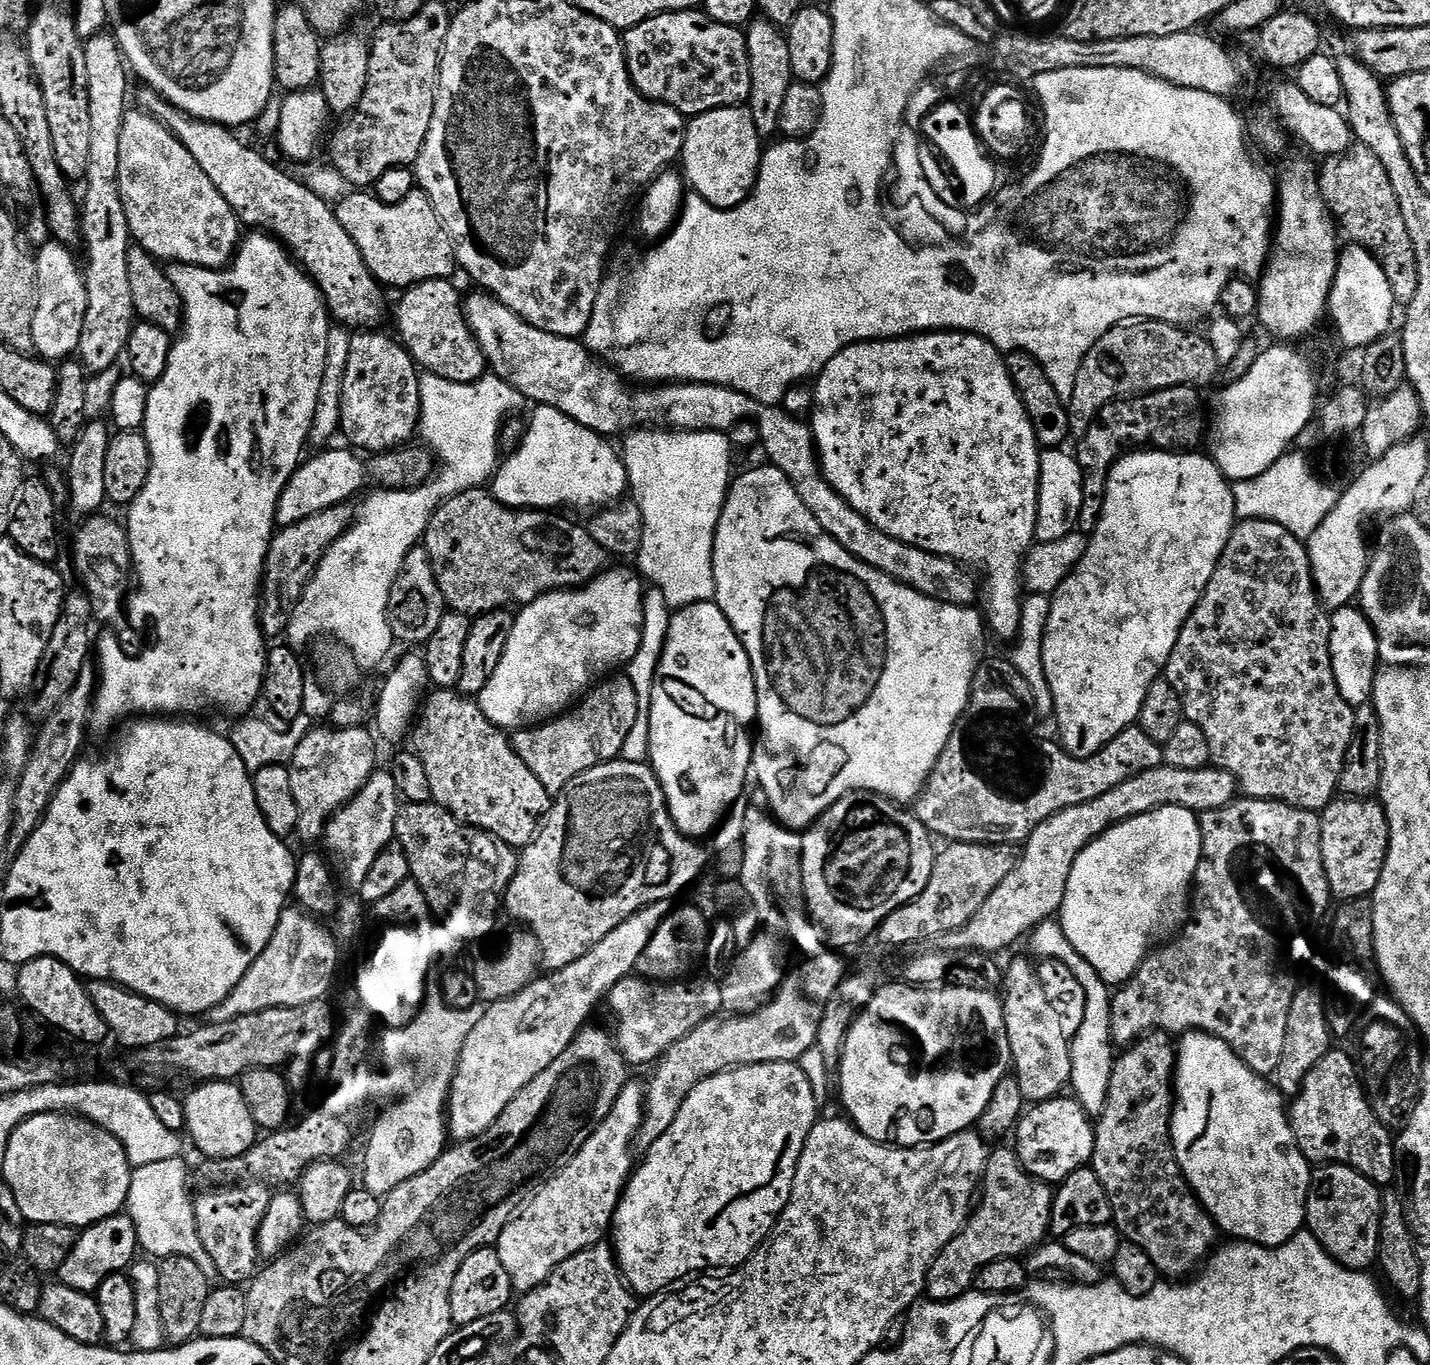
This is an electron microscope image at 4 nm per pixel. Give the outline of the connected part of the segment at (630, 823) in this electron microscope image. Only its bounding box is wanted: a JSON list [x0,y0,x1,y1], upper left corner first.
[505,758,710,970]

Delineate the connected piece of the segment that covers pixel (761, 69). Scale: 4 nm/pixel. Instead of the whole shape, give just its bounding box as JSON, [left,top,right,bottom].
[746,18,794,138]

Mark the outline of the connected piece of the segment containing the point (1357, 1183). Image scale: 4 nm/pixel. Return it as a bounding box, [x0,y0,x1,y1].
[1307,1164,1382,1272]

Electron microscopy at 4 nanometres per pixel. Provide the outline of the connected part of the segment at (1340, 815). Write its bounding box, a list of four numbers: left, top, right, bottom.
[1320,798,1388,901]

